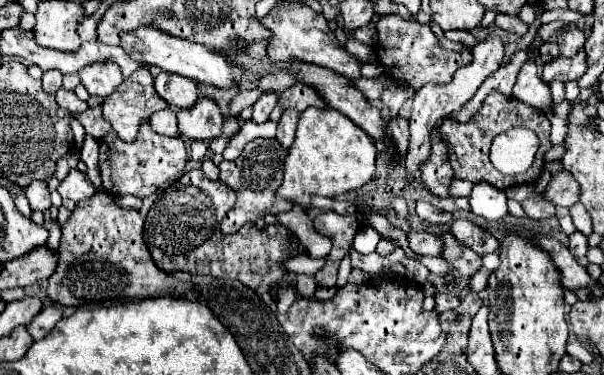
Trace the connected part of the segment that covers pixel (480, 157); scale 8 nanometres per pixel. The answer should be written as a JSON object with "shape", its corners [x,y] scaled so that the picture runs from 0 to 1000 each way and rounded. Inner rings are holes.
{"shape":[[[810,251],[800,272],[800,288],[796,299],[786,304],[786,315],[780,315],[780,325],[773,331],[763,331],[763,325],[750,325],[750,320],[737,320],[730,325],[727,336],[727,352],[730,352],[730,373],[737,379],[740,389],[740,411],[743,411],[743,432],[747,432],[747,448],[753,459],[757,475],[767,475],[767,480],[776,480],[776,485],[810,485],[813,496],[826,501],[826,507],[836,507],[849,491],[879,491],[892,475],[896,453],[899,453],[899,411],[912,395],[912,379],[909,379],[909,347],[912,347],[912,331],[906,320],[906,309],[899,304],[889,304],[879,283],[859,272],[856,261],[849,256],[833,256],[833,251]],[[853,336],[866,336],[866,341],[876,341],[882,347],[889,363],[892,363],[892,405],[886,416],[886,432],[882,443],[866,459],[866,464],[853,464],[853,469],[833,469],[826,453],[820,453],[820,443],[813,437],[810,427],[810,395],[813,395],[813,379],[823,357],[843,347],[843,341],[853,341]]]}

